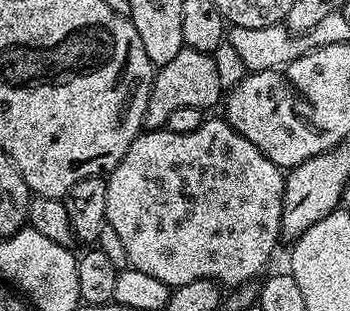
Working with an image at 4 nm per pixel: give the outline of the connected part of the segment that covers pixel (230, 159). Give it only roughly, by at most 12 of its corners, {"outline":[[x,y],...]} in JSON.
{"outline":[[224,117],[145,130],[108,226],[168,286],[236,288],[282,241],[285,174]]}

